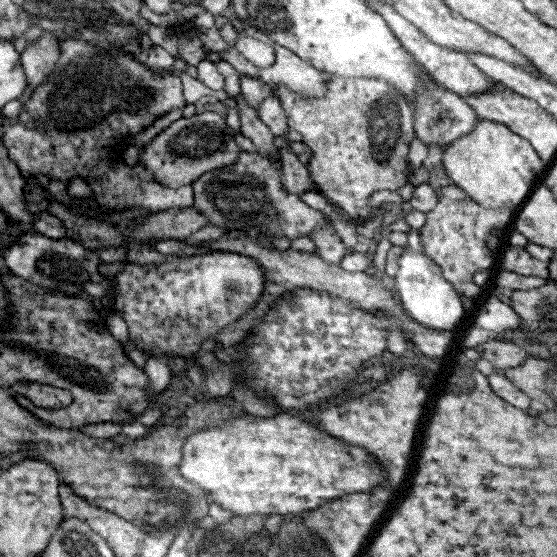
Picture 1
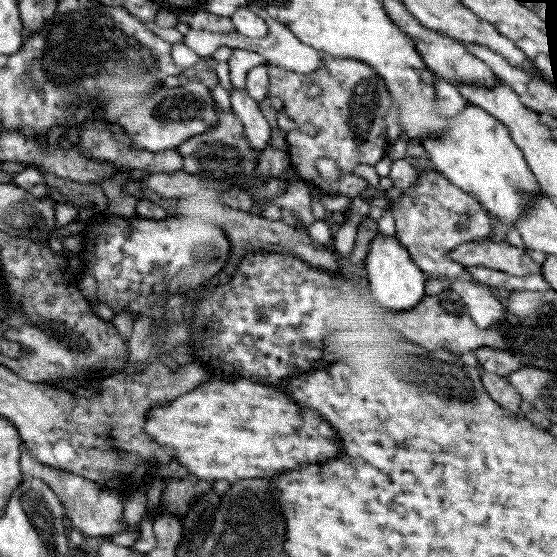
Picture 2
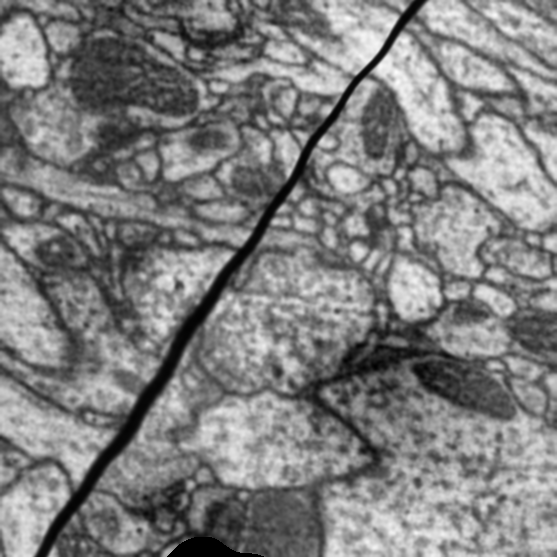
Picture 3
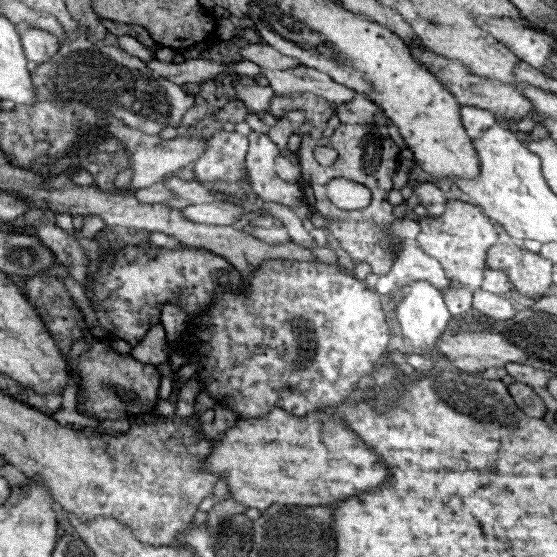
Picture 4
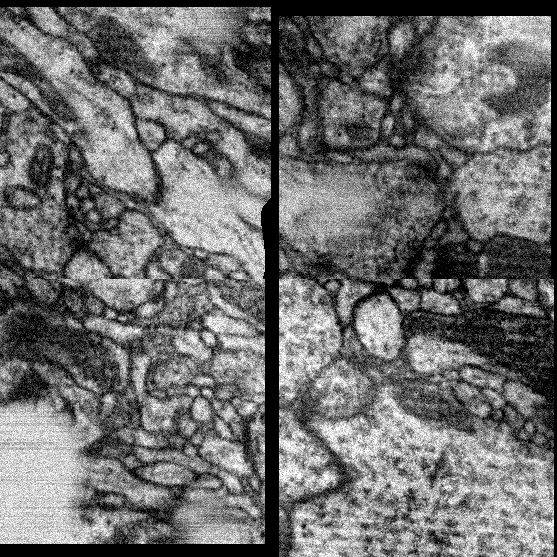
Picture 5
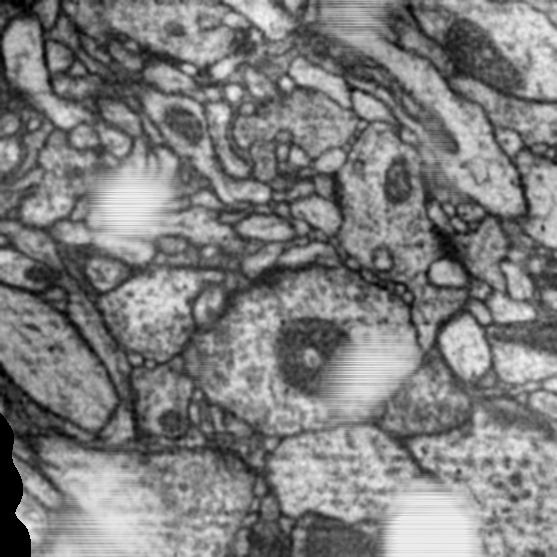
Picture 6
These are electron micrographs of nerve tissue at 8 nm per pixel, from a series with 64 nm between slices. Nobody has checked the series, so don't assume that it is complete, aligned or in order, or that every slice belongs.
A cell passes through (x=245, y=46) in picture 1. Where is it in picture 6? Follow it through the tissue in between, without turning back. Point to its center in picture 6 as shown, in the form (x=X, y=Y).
(x=307, y=75)

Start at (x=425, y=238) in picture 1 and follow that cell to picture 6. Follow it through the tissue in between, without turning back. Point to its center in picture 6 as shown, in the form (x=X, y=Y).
(x=481, y=252)

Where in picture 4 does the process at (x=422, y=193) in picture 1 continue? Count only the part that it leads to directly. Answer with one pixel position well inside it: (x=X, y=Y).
(x=433, y=199)

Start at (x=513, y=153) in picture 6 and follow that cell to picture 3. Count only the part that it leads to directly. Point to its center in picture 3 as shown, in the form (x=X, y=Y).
(x=469, y=104)

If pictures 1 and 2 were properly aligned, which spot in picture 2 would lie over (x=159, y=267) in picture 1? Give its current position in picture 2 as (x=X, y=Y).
(x=135, y=229)

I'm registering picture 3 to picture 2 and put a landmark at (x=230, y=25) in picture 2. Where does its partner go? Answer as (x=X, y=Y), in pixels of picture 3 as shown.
(x=260, y=52)

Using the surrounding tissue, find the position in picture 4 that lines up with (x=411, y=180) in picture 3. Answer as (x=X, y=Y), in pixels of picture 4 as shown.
(x=410, y=192)

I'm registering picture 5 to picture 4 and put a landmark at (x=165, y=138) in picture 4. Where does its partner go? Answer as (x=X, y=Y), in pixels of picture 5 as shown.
(x=109, y=397)

